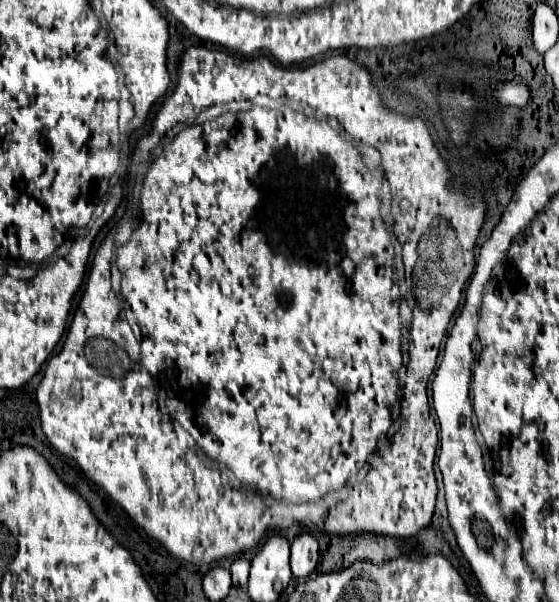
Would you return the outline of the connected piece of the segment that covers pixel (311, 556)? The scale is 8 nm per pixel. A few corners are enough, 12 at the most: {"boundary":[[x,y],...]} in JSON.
{"boundary":[[299,534],[291,544],[293,576],[317,566],[317,540]]}

